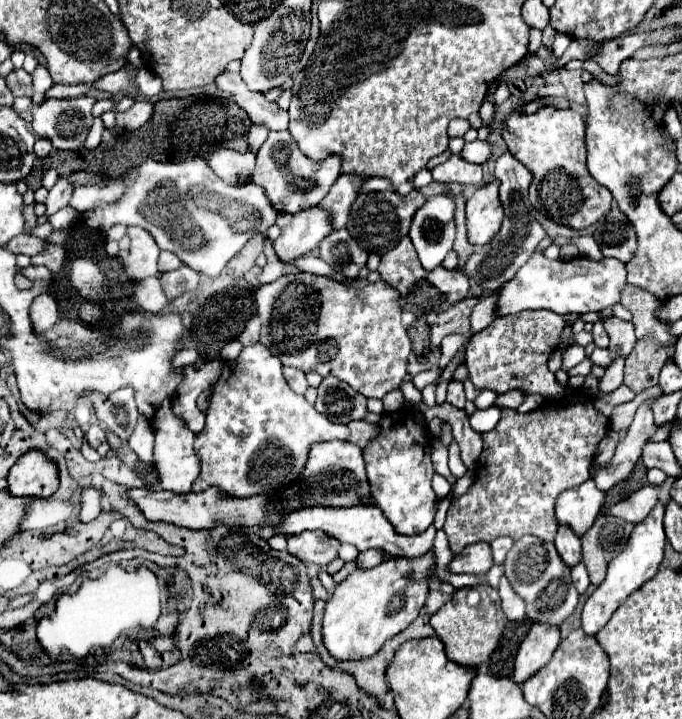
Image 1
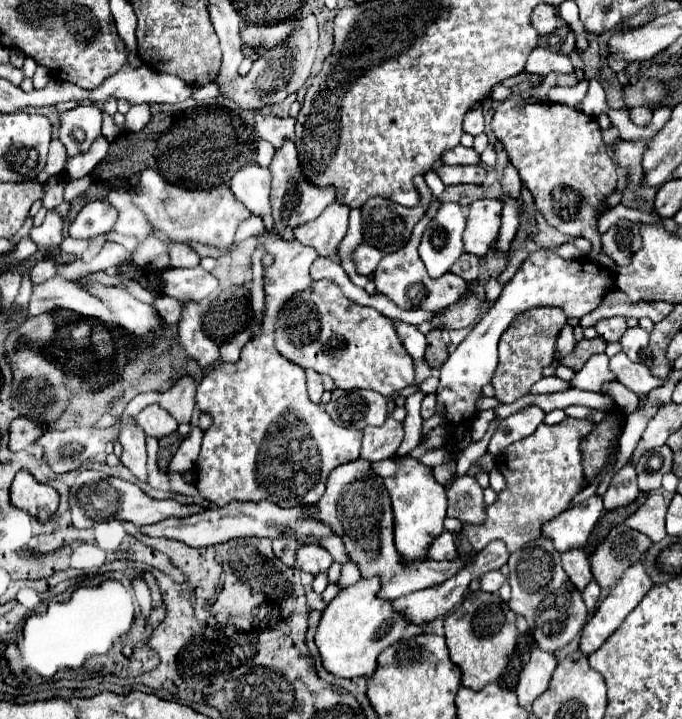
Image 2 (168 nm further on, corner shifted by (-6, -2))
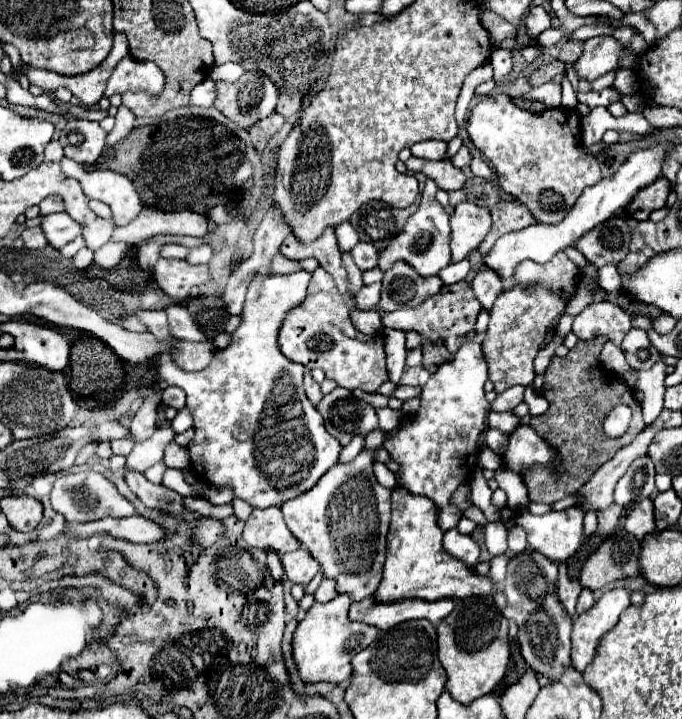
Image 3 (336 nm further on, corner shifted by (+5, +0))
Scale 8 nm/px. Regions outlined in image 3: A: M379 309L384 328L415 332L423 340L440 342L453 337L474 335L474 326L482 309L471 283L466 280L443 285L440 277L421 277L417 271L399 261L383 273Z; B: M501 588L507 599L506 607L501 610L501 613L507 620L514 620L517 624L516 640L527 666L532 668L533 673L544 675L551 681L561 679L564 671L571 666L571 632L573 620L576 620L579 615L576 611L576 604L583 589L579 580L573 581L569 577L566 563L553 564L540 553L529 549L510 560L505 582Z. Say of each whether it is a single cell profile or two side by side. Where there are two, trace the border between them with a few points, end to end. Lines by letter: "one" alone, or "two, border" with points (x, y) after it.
A: two, border (443, 286), (416, 306), (382, 312)
B: two, border (558, 564), (557, 597), (563, 610), (572, 620)

